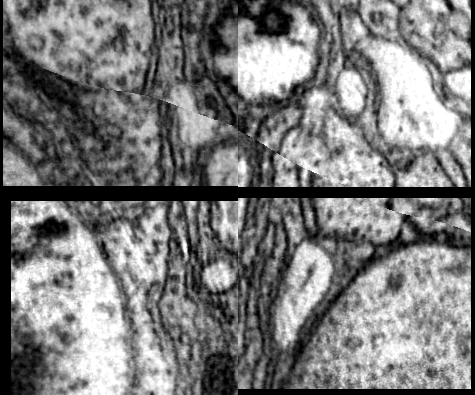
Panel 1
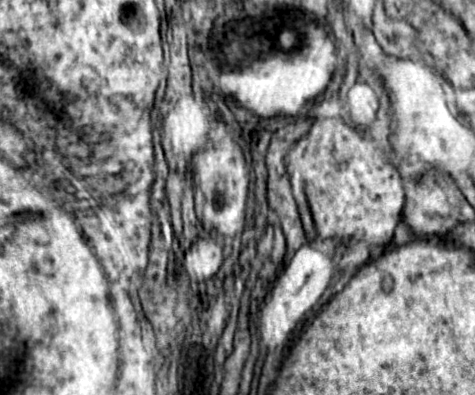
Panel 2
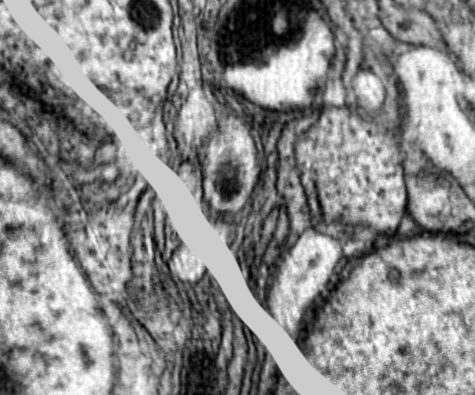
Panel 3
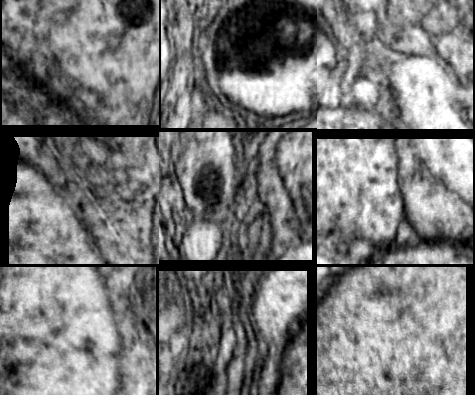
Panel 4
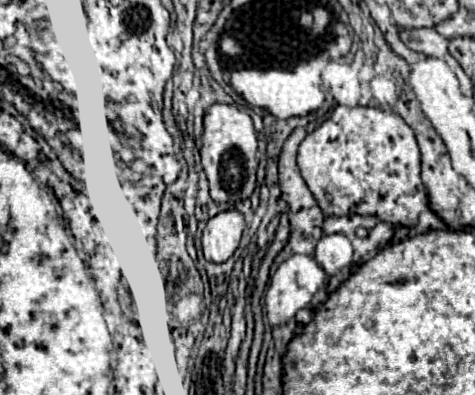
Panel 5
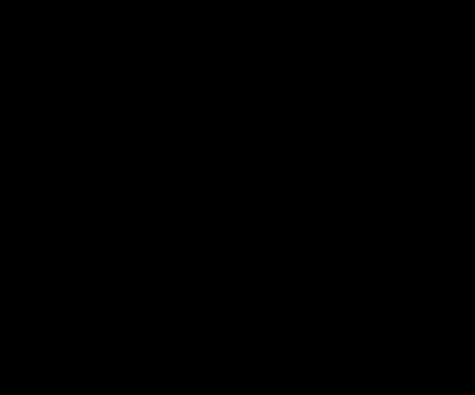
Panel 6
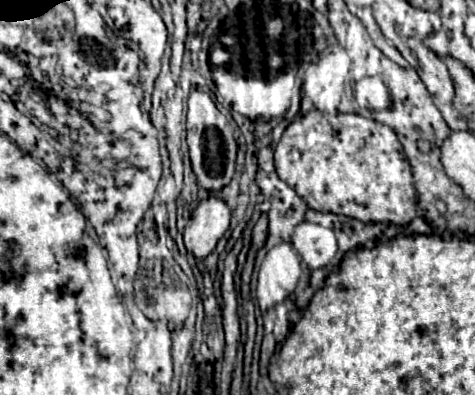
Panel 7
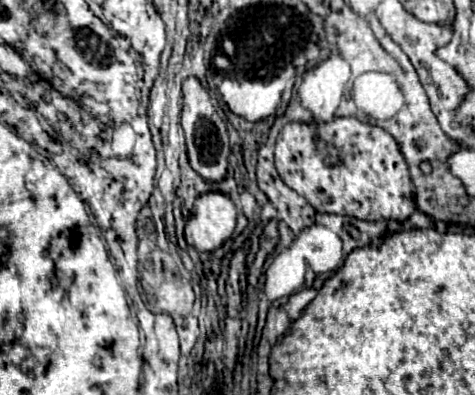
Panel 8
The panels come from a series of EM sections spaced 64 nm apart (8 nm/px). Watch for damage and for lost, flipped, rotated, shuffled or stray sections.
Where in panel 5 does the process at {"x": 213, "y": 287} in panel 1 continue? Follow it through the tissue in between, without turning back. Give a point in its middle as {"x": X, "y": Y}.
{"x": 222, "y": 237}

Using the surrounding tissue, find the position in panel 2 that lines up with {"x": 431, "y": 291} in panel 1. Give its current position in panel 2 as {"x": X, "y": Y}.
{"x": 422, "y": 293}

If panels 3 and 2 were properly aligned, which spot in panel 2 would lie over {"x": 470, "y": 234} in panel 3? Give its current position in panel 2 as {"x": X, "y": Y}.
{"x": 467, "y": 235}

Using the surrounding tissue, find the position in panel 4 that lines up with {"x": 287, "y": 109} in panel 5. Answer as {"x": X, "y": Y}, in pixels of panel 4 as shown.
{"x": 272, "y": 109}

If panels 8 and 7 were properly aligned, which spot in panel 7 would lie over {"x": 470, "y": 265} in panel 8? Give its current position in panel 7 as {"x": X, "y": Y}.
{"x": 472, "y": 268}

